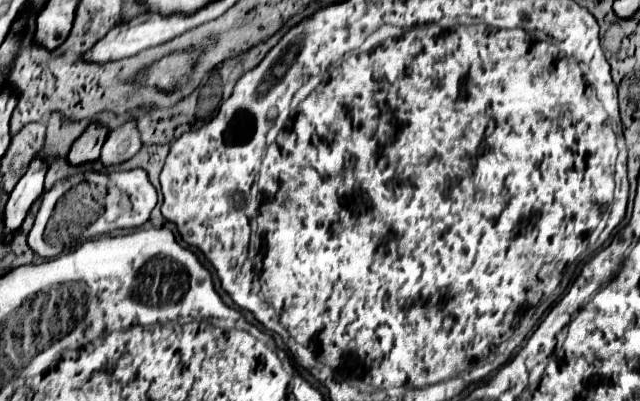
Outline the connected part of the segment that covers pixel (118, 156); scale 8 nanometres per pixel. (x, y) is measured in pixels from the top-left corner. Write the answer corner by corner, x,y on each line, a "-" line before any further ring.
125,123
123,127
115,129
107,141
101,147
101,155
99,161
103,163
103,167
115,167
119,163
129,161
137,151
141,149
141,139
139,139
139,131
135,127
135,123

